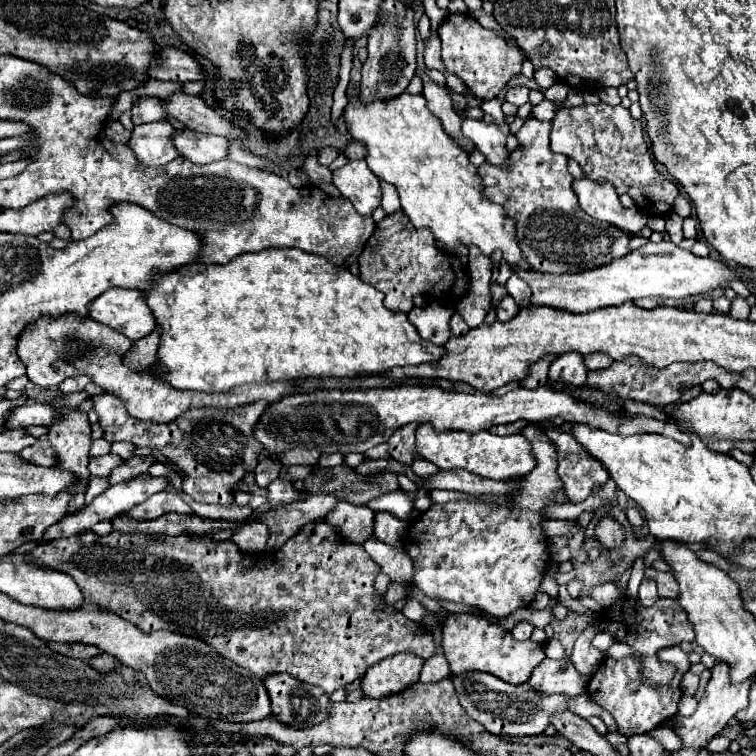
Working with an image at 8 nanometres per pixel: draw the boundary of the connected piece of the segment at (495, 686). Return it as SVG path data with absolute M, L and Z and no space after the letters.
M463 672L459 676L453 676L453 684L459 696L459 704L465 708L465 712L481 722L489 732L497 736L537 736L543 734L543 730L551 724L551 716L559 712L569 710L571 696L555 694L555 696L543 696L543 692L535 692L527 688L525 684L507 684L491 674L483 672Z

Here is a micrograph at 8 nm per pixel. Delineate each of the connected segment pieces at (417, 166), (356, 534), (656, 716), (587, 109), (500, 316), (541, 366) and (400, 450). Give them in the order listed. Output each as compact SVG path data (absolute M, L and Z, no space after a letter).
M403 92L403 96L373 104L361 104L359 100L351 100L345 106L345 122L355 140L361 140L367 144L367 164L369 168L381 176L385 182L393 184L401 198L401 208L409 216L411 224L415 228L429 228L437 242L445 244L447 250L455 250L457 246L477 246L485 256L491 256L495 250L503 252L503 260L513 266L523 266L531 270L527 260L523 260L523 252L519 248L519 242L515 240L515 220L499 208L499 204L491 204L483 196L483 184L477 176L477 168L469 162L469 154L453 140L445 130L437 116L433 116L427 108L427 102L421 94L413 96L409 92Z
M341 502L327 514L325 520L327 524L339 528L339 536L343 540L363 544L373 534L373 516L375 512L367 506Z
M679 646L670 647L670 663L677 668L673 680L669 680L667 684L649 684L641 674L641 666L643 666L641 658L635 656L621 658L621 660L605 658L599 670L593 674L587 692L599 706L603 706L615 718L619 734L631 736L633 732L649 732L677 714L677 702L682 696L681 679L689 670L691 663L688 654Z
M599 102L595 106L583 104L575 108L559 108L553 118L551 150L577 160L587 178L609 180L617 194L629 194L635 204L651 216L671 212L673 200L679 194L677 184L657 170L643 136L643 122L635 120L623 106Z
M505 296L497 306L497 320L507 322L509 318L517 316L517 312L519 312L519 306L515 304L515 300L511 296Z
M543 356L539 360L539 364L531 366L531 374L521 382L521 386L525 388L537 388L541 384L547 384L547 370L549 370L549 362L553 362L555 356Z
M407 424L407 428L399 428L399 432L393 432L391 440L387 440L391 458L407 466L411 464L415 454L415 430L417 430L417 424Z

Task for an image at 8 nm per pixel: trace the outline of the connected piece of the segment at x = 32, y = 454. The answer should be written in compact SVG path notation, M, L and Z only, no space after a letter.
M41 436L37 440L37 444L33 444L31 448L23 448L17 456L35 466L55 466L55 462L53 462L55 452L53 452L51 444L47 442L47 436Z

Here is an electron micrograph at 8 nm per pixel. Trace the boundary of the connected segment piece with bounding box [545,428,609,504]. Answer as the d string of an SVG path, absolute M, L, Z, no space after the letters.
M545 428L547 436L555 442L559 452L559 476L565 482L565 494L571 504L581 504L595 484L605 484L609 480L607 468L593 460L589 452L577 440L557 428Z

